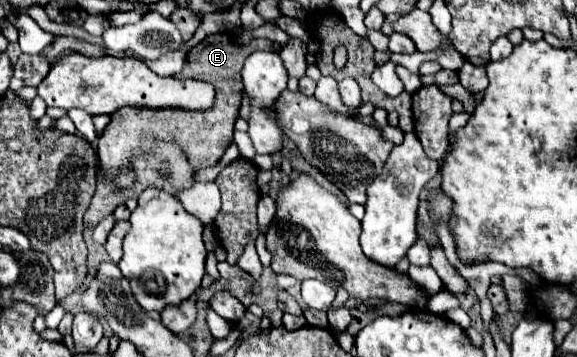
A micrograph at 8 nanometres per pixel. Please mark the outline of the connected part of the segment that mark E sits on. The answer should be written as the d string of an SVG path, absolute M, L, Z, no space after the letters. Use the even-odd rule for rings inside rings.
M226 32L214 34L214 36L206 36L198 46L194 46L188 52L188 60L186 66L180 74L176 74L176 78L194 78L194 80L202 80L202 82L210 82L216 88L216 102L214 108L206 110L206 112L186 112L186 110L158 110L158 112L150 112L146 108L122 108L122 112L114 112L112 122L108 124L108 128L100 134L98 144L96 144L96 152L98 152L98 160L100 160L100 168L104 170L106 178L120 190L130 188L136 180L136 172L134 172L134 162L142 156L148 154L148 150L140 150L140 142L170 142L180 146L186 152L188 164L192 170L202 170L202 168L214 168L218 164L218 160L222 158L226 146L232 142L232 132L234 132L234 122L238 118L238 108L240 108L240 100L242 100L242 66L244 60L256 52L256 50L272 50L272 42L270 40L252 40L248 46L238 46Z

